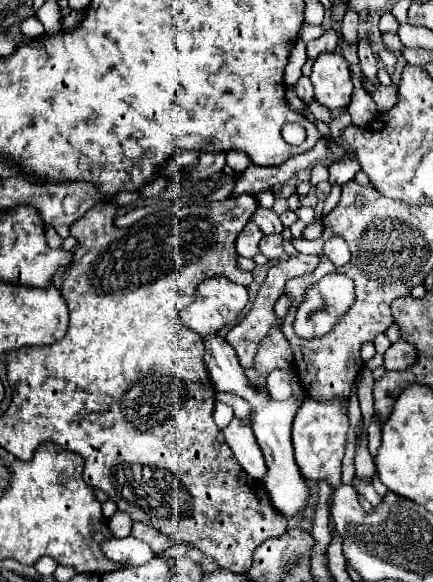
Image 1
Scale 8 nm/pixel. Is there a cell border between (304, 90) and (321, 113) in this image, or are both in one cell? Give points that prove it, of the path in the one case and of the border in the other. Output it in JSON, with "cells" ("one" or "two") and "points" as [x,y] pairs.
{"cells":"two","points":[[315,100],[311,104],[309,110],[314,114],[314,117],[317,119],[317,121]]}

